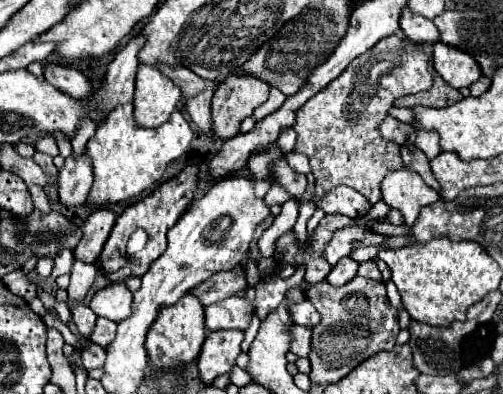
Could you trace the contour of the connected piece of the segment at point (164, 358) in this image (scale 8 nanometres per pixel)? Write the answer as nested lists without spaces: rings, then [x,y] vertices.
[[[185,293],[179,299],[179,303],[161,307],[161,313],[147,331],[145,347],[155,369],[171,369],[181,363],[193,361],[199,355],[203,341],[205,341],[205,307],[193,293]]]

